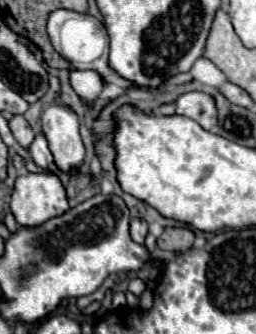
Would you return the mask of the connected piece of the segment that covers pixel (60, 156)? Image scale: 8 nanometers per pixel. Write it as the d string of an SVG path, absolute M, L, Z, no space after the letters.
M50 104L42 112L42 128L60 170L68 172L84 162L78 114L66 104Z

